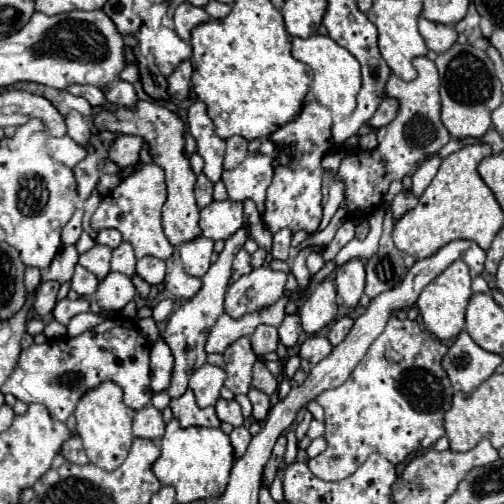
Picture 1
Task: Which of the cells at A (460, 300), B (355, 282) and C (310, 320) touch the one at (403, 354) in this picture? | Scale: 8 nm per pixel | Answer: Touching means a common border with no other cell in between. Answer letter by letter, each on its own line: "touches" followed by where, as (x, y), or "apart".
A: touches (430, 333)
B: apart
C: apart

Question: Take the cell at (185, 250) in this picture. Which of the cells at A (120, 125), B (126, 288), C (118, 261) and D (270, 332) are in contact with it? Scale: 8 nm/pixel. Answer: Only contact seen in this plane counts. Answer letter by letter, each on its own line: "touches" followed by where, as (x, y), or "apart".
A: touches (189, 240)
B: apart
C: apart
D: apart

